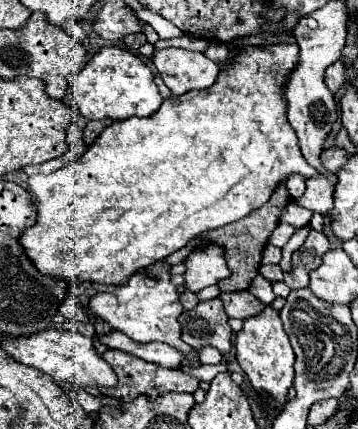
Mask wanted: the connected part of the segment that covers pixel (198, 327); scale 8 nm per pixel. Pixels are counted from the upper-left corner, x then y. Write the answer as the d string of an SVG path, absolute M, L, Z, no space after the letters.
M220 299L202 301L194 309L184 311L178 323L182 327L182 341L192 349L216 347L224 355L232 347L232 329Z

